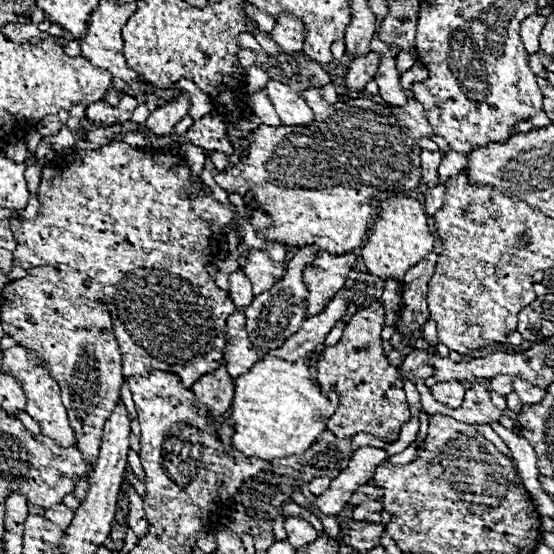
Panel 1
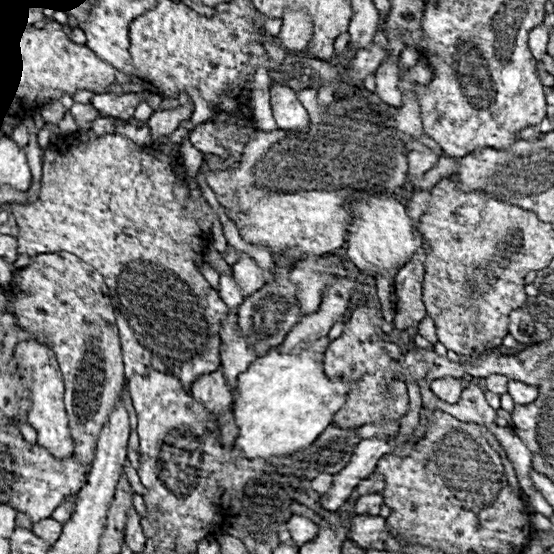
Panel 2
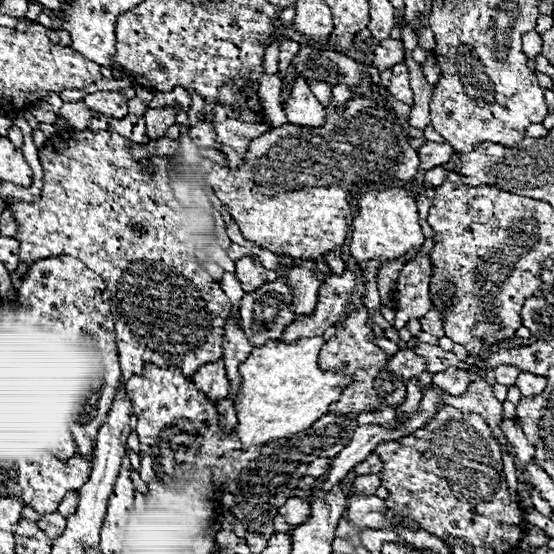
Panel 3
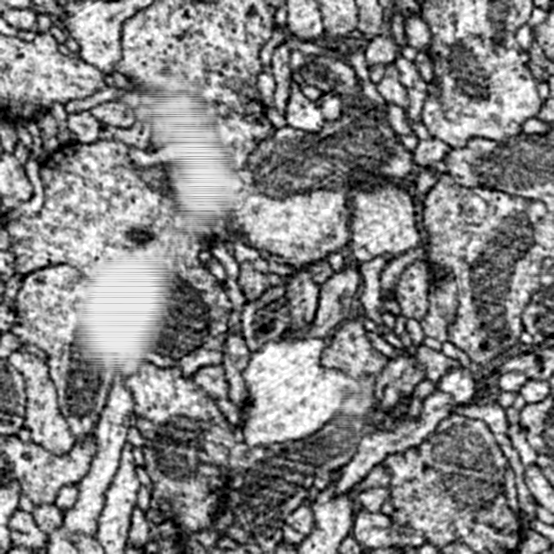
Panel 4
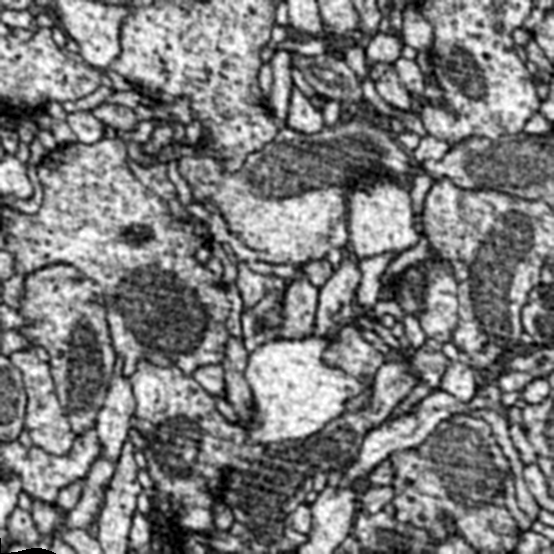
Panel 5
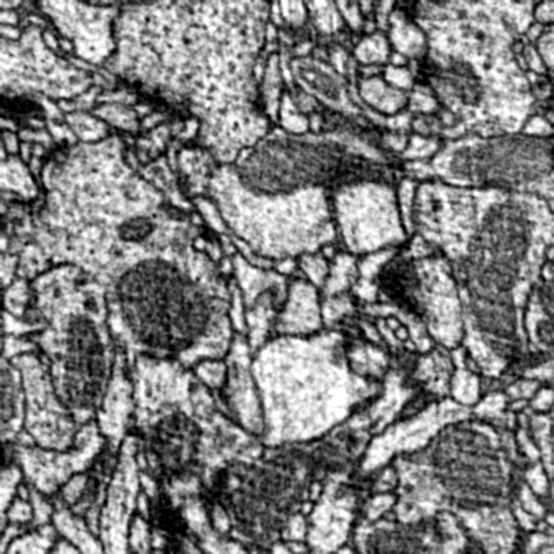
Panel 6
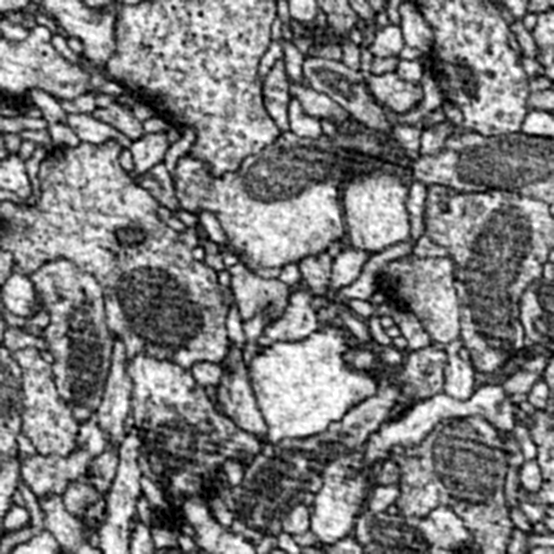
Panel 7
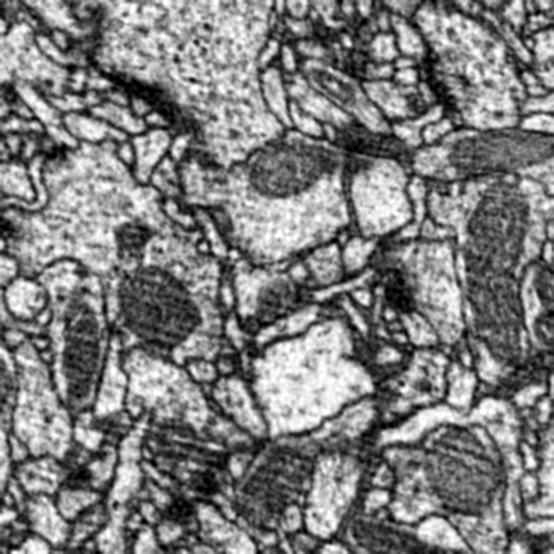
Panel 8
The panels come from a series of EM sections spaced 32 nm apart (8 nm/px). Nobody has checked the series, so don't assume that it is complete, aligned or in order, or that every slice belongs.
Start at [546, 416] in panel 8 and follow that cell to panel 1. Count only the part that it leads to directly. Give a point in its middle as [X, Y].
[529, 394]

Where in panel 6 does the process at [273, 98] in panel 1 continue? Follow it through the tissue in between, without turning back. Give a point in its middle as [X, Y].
[292, 122]

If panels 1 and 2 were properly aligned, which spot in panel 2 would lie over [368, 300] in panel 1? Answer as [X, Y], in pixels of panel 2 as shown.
[364, 296]

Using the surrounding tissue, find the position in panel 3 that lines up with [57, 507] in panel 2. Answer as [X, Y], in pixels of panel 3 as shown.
[62, 501]

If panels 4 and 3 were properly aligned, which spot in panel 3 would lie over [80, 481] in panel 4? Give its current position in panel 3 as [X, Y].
[82, 488]

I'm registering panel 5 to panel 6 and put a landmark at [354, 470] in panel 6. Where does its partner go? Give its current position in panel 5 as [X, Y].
[354, 463]

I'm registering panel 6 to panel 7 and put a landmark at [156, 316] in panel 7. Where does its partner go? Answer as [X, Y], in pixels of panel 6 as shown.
[158, 311]

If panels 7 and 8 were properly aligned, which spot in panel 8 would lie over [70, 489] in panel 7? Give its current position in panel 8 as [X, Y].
[63, 491]

